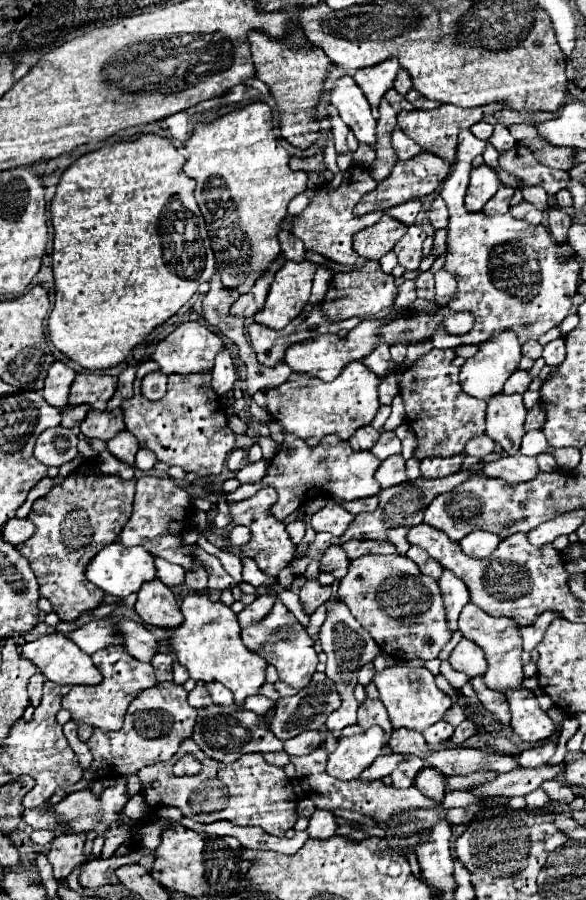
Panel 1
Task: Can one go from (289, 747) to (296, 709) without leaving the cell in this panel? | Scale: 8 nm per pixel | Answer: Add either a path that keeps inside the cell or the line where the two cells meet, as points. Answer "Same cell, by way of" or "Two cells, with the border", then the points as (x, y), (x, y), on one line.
Two cells, with the border (284, 741), (292, 739), (292, 737), (299, 735), (300, 733), (302, 733), (302, 731), (324, 731)

